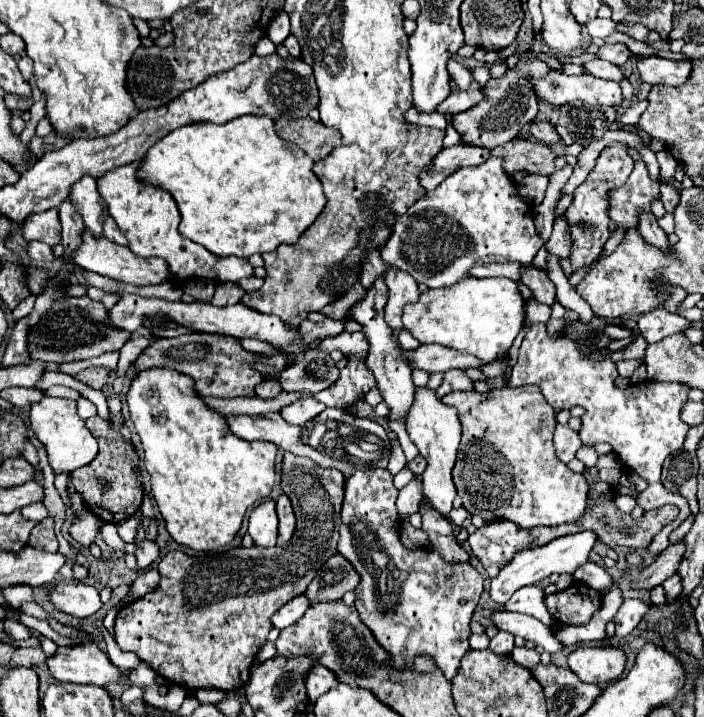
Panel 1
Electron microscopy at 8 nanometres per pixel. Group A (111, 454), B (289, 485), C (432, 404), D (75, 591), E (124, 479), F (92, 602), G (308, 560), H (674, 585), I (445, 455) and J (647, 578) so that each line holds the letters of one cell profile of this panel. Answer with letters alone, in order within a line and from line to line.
A E
B G
C I
D F
H
J

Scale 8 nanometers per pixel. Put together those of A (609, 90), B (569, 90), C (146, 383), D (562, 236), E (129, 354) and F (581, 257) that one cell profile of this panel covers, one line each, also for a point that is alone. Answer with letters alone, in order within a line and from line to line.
A B
C
D
E
F

